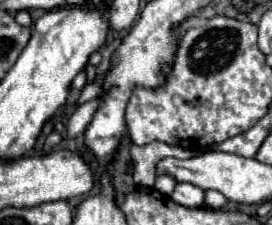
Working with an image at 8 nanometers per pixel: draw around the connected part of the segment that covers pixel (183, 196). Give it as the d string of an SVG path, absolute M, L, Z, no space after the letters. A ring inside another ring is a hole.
M178 183L170 197L172 201L178 201L178 205L186 205L192 209L204 203L204 191L198 189L196 185L186 185L186 183Z

